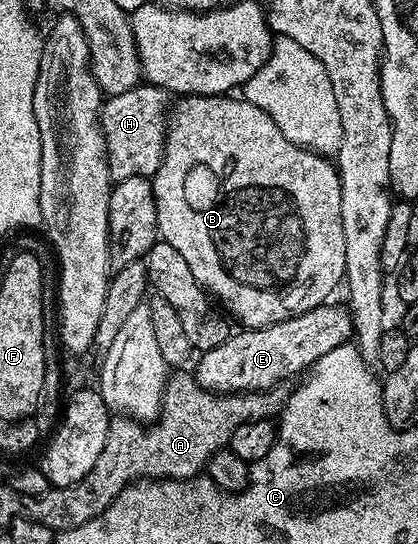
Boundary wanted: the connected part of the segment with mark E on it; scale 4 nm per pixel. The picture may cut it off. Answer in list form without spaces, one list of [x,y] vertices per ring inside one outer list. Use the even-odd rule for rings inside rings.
[[[327,301],[316,309],[308,309],[276,325],[235,330],[224,345],[216,345],[216,349],[208,349],[197,356],[196,378],[204,390],[215,393],[265,393],[276,384],[286,383],[293,375],[313,367],[320,357],[324,357],[324,353],[332,353],[332,349],[351,342],[353,334],[354,322],[350,319],[349,310],[345,306],[337,307],[334,301]]]

